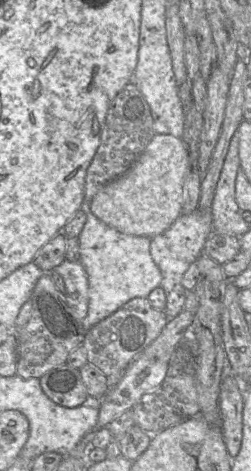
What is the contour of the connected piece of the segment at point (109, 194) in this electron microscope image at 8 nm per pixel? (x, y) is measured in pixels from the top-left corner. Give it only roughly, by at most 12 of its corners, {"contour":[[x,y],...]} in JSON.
{"contour":[[155,133],[90,211],[153,238],[182,214],[183,139]]}

